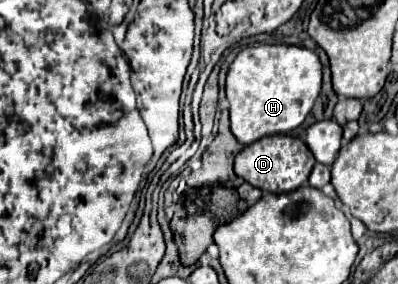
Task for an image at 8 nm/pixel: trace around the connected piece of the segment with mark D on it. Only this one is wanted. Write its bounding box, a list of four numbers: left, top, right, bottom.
[234,135,316,193]

